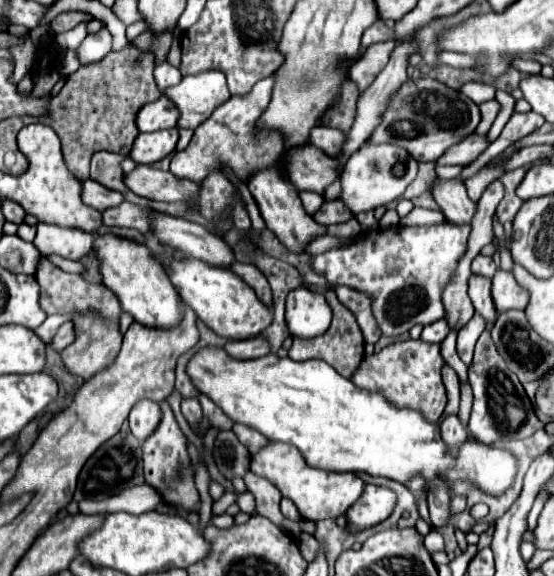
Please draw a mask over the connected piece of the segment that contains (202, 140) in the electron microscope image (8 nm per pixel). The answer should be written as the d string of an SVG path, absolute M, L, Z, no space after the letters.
M275 75L265 77L263 81L257 81L251 89L251 93L243 97L231 97L223 105L219 105L207 121L203 121L191 139L191 145L185 151L179 151L171 159L171 173L179 179L191 179L201 183L211 169L219 169L221 163L227 163L233 167L239 179L247 179L253 171L265 169L271 165L277 165L283 149L285 149L285 137L279 131L273 129L259 129L257 121L267 109L271 101L275 85Z

